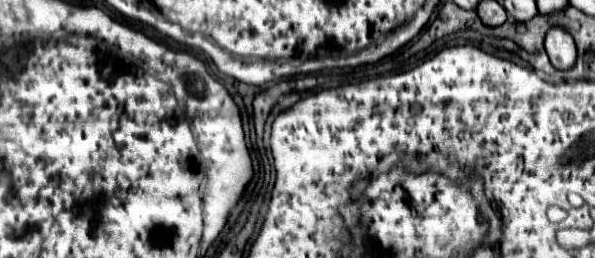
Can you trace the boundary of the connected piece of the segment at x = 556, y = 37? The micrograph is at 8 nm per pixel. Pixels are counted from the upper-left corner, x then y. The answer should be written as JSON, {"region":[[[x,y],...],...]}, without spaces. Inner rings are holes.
{"region":[[[552,26],[546,34],[546,52],[554,68],[568,70],[576,62],[576,44],[574,38],[560,26]]]}

